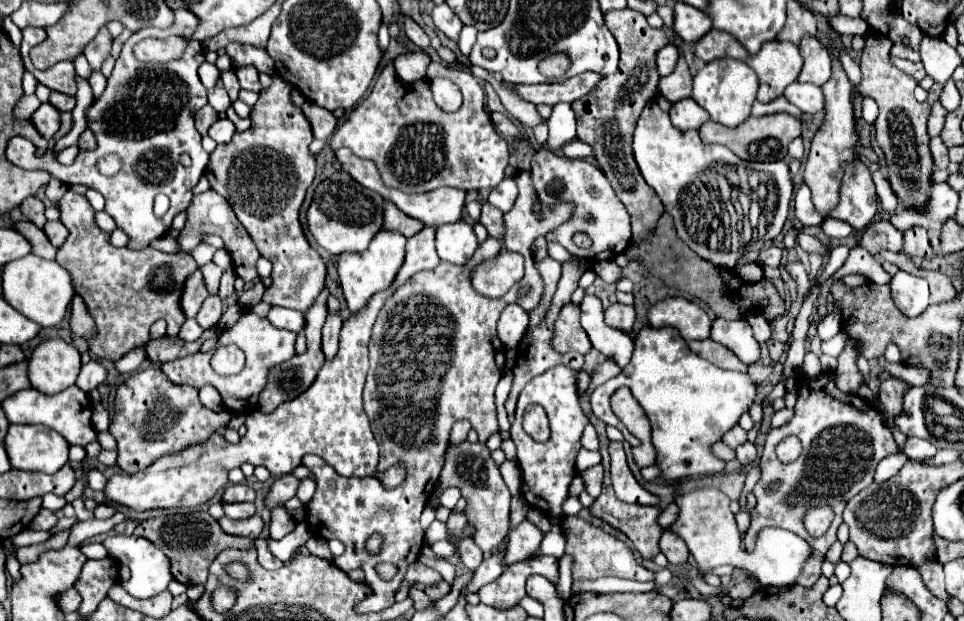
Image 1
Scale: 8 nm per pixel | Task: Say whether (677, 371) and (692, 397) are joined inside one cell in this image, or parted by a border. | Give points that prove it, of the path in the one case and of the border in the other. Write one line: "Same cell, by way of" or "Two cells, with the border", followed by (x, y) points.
Same cell, by way of (684, 385)

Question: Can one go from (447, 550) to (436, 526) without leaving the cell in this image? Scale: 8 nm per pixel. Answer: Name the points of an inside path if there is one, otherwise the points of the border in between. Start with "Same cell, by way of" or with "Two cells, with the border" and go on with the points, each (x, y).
Two cells, with the border (430, 546), (433, 543), (442, 540), (453, 542)

